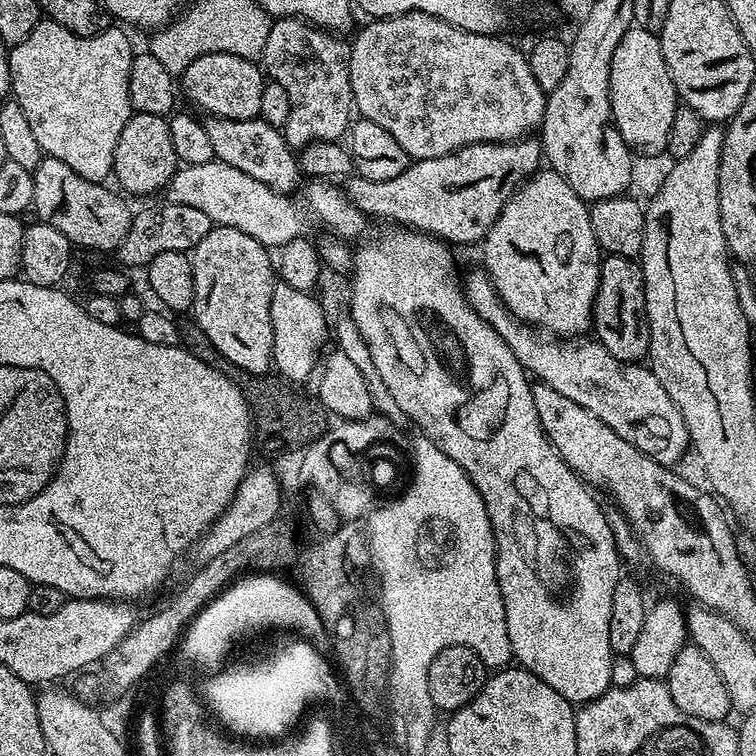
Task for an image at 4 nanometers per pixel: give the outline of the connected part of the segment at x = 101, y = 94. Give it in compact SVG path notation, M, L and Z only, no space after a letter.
M44 18L22 43L8 53L11 95L18 106L26 110L26 119L38 137L38 146L42 146L45 156L66 162L70 170L87 180L104 182L112 176L114 146L118 142L118 134L122 134L122 126L126 126L128 117L133 113L128 83L134 47L123 32L125 29L120 28L109 26L97 36L79 36Z

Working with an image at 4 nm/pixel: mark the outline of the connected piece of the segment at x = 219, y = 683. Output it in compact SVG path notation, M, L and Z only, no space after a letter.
M298 639L280 645L262 660L246 666L225 667L224 678L213 680L204 694L204 702L227 733L247 739L279 739L299 720L308 705L329 697L331 686L336 683L333 667L308 640Z

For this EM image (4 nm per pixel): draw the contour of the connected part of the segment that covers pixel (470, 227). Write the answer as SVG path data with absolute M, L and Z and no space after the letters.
M521 138L507 144L468 144L465 148L439 156L409 163L398 178L384 180L366 179L353 174L342 184L342 191L349 203L355 205L366 216L380 216L388 222L407 226L418 232L427 232L449 245L472 244L483 241L484 235L494 226L498 214L513 192L541 167L542 145L536 138Z

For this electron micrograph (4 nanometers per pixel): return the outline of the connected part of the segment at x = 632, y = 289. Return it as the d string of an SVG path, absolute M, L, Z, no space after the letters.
M605 255L600 261L600 285L596 287L596 302L592 306L596 324L595 339L619 360L640 362L648 355L650 326L646 314L644 275L639 263L630 256Z

